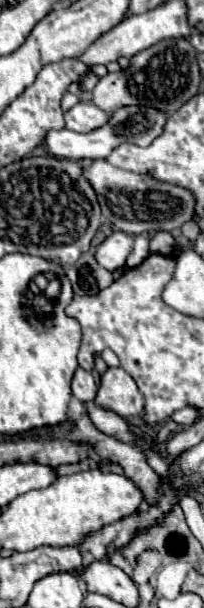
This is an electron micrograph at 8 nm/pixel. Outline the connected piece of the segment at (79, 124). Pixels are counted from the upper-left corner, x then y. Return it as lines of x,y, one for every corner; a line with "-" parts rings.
77,103
65,113
65,127
77,133
91,133
109,123
111,113
99,109
93,103

